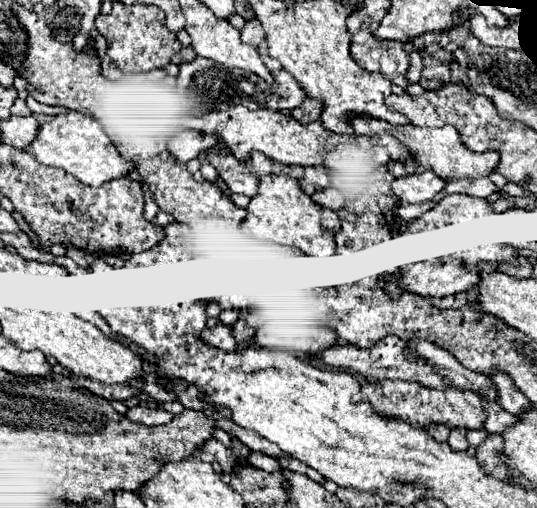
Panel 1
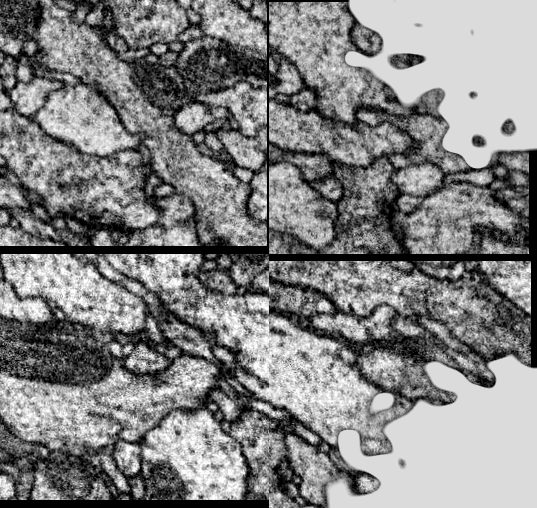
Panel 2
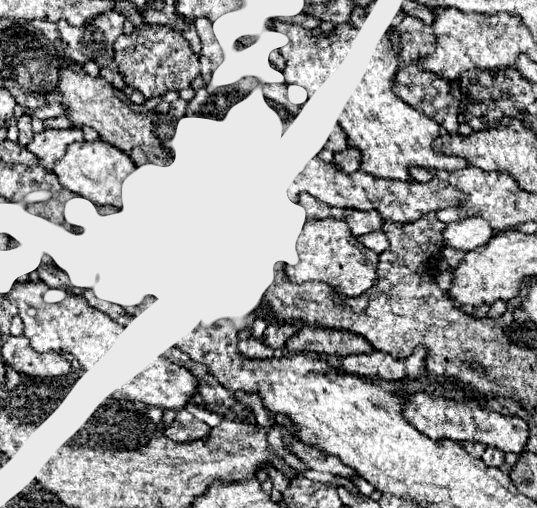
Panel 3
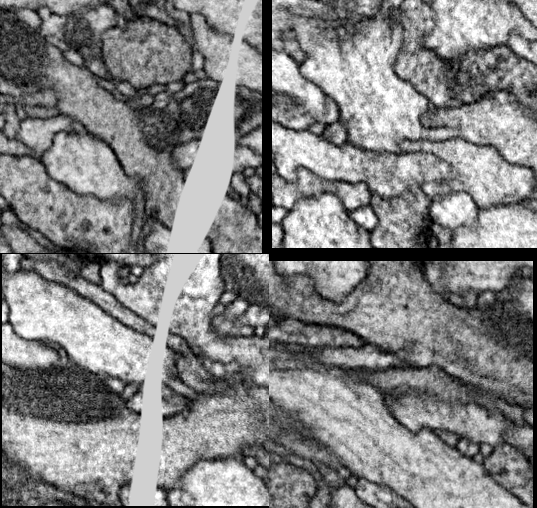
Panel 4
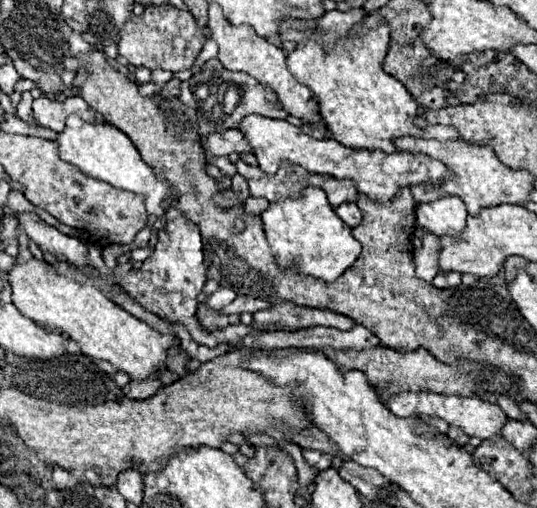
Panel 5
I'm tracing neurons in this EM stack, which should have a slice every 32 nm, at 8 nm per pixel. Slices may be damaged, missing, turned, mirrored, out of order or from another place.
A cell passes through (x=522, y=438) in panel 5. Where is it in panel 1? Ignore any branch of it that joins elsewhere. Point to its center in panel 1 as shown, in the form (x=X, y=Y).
(x=498, y=420)

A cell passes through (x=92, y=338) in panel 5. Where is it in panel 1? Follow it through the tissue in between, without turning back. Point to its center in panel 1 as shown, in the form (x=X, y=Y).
(x=35, y=323)

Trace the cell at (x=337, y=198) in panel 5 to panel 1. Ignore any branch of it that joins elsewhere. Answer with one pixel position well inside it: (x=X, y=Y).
(x=313, y=179)

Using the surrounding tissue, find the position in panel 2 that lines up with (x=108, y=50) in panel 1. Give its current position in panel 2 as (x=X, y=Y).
(x=113, y=20)

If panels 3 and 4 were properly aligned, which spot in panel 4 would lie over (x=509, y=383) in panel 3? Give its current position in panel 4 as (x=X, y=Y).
(x=492, y=375)

